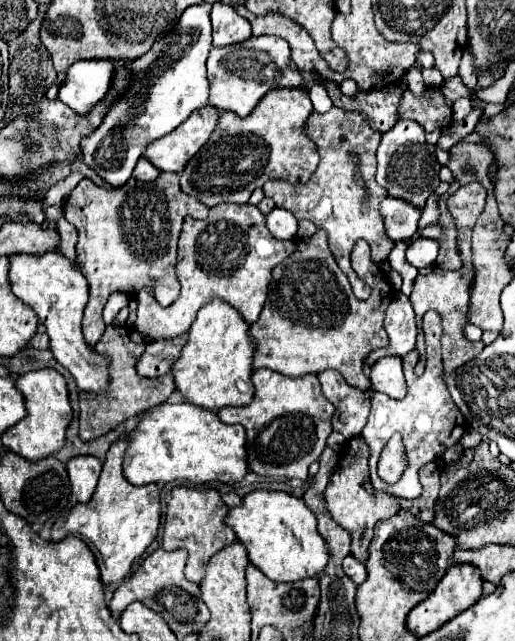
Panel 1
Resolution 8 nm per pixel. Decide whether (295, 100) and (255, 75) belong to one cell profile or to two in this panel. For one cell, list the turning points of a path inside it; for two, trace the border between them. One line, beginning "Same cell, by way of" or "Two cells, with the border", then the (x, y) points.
Two cells, with the border (220, 112), (232, 111), (235, 115), (242, 118), (247, 117), (269, 91), (276, 88), (298, 90), (306, 87)

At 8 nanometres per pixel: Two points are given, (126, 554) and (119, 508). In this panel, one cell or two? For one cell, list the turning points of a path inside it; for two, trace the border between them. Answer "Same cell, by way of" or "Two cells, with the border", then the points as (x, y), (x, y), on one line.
Same cell, by way of (129, 548), (119, 532)

